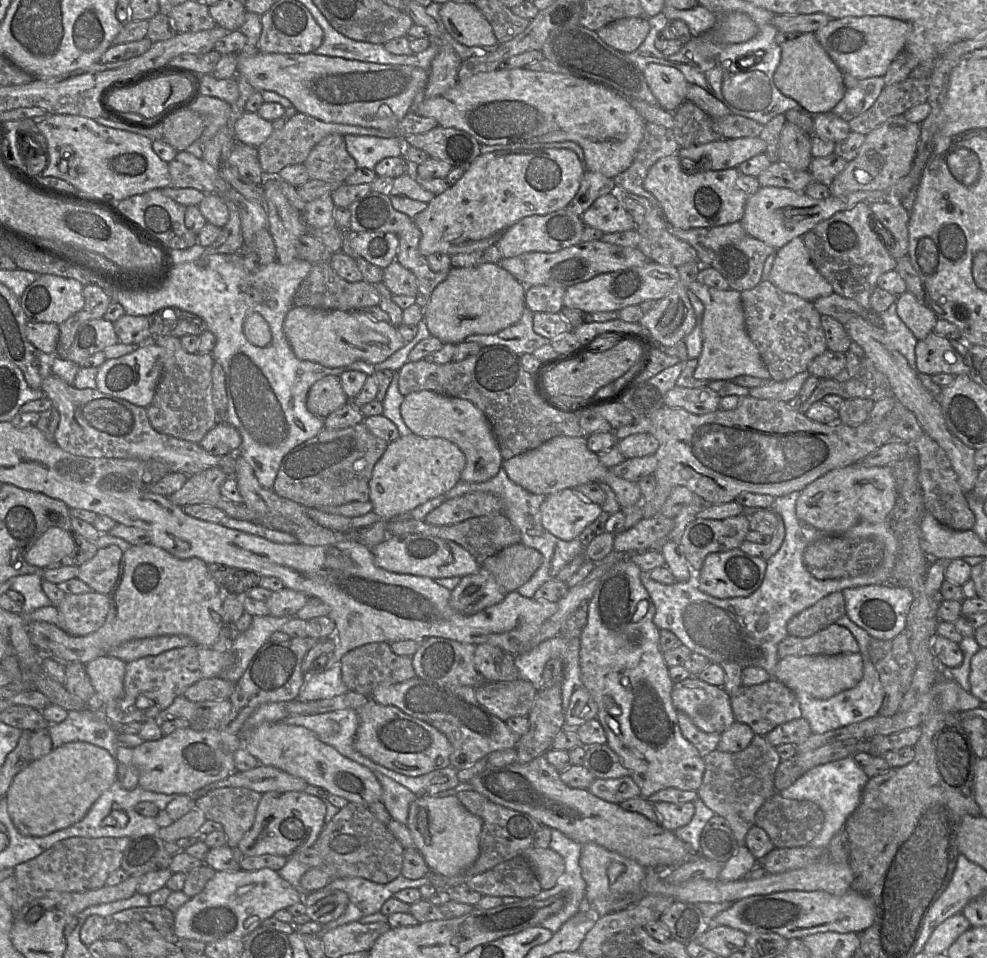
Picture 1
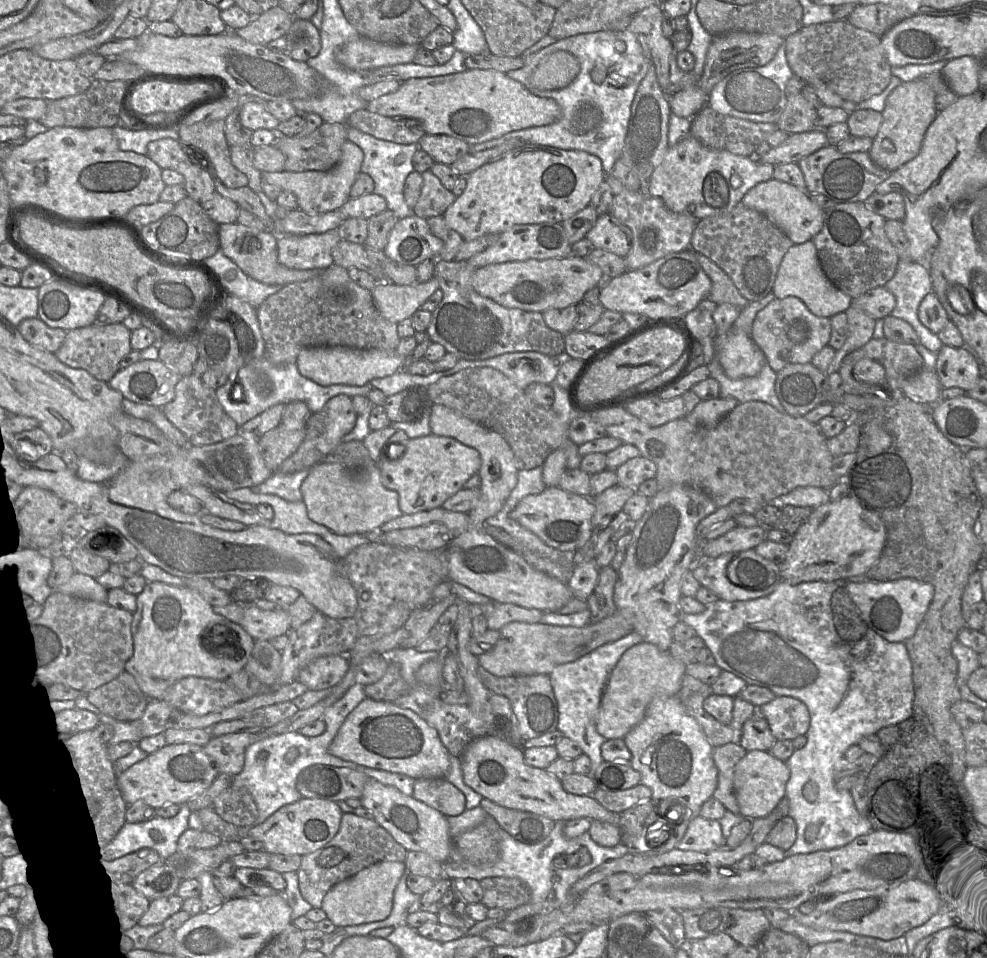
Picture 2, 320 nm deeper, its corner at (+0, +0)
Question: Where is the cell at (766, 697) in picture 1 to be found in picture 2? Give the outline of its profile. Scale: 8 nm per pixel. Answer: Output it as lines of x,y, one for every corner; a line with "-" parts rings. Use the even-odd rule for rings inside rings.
777,697
758,708
767,720
771,733
777,741
793,741
805,736
810,726
810,714
800,700

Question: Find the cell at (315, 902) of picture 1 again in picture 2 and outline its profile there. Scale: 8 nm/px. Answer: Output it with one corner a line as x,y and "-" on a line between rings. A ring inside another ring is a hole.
385,861
371,865
332,887
325,895
321,909
336,927
384,920
391,914
394,892
405,871
404,862

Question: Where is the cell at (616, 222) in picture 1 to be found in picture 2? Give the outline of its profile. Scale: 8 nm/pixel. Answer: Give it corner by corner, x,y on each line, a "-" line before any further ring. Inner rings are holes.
611,213
598,216
594,226
585,236
594,246
624,258
631,248
630,229

